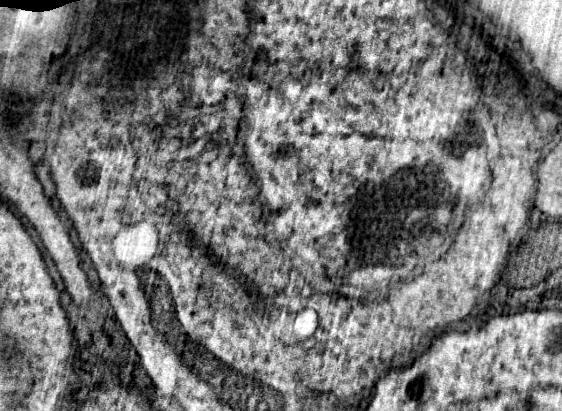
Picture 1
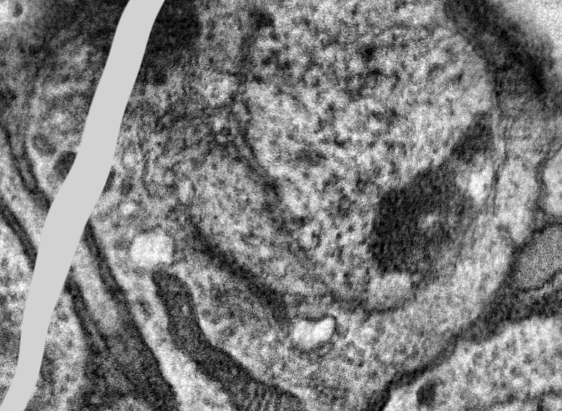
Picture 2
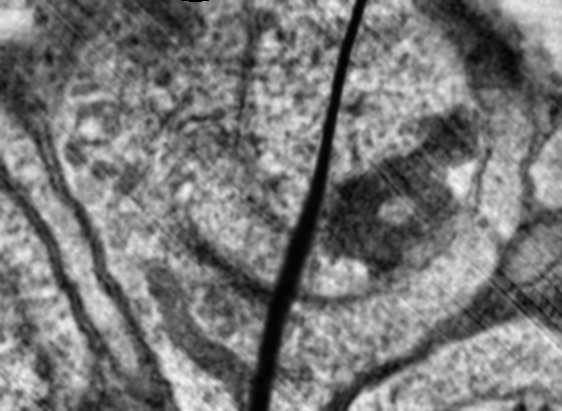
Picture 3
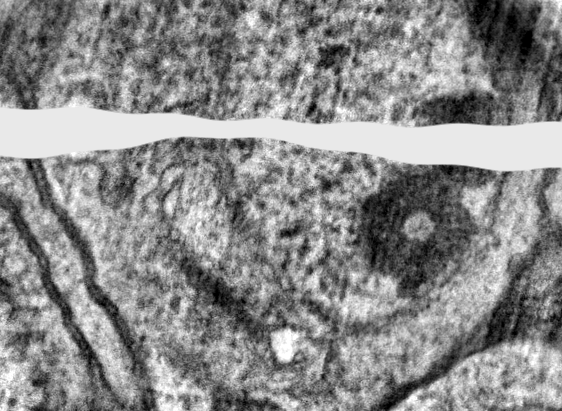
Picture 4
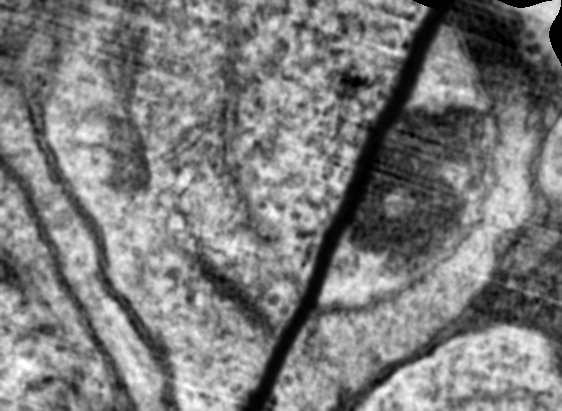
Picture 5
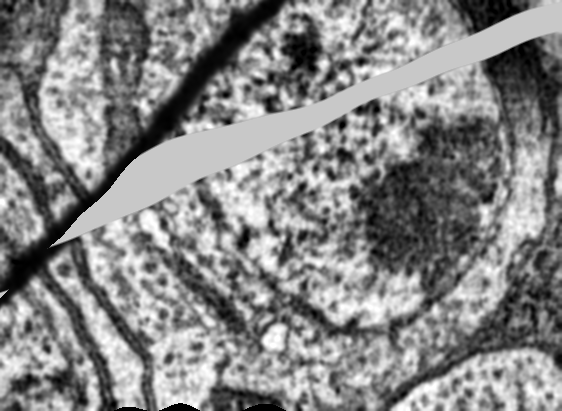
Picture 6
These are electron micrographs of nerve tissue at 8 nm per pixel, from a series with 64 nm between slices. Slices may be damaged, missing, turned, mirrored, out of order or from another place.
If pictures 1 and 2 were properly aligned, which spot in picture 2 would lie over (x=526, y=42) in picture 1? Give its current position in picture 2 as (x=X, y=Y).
(x=548, y=50)

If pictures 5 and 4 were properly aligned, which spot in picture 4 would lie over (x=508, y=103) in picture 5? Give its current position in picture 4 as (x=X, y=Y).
(x=523, y=88)

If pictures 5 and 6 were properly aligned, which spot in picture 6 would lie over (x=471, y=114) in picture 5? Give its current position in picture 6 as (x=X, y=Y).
(x=483, y=128)

